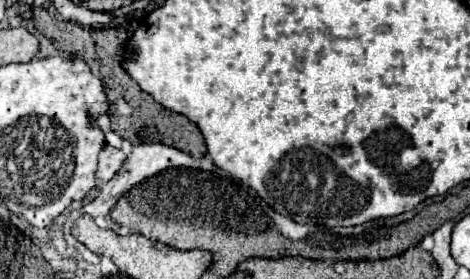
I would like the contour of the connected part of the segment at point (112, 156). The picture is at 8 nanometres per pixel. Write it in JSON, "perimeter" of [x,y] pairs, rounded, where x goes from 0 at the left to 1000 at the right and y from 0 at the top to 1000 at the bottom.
{"perimeter":[[[221,516],[217,545],[213,545],[213,566],[209,566],[209,616],[204,616],[204,638],[217,645],[217,652],[234,645],[234,638],[251,616],[251,602],[260,595],[264,566],[268,566],[268,552],[264,552],[260,538],[247,538],[247,530]]]}

